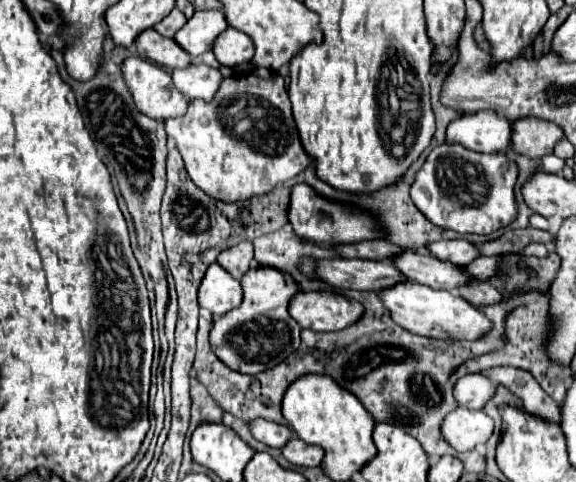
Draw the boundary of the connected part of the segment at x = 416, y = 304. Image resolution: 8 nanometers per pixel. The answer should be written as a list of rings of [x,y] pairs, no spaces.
[[[413,281],[383,289],[379,299],[383,301],[385,309],[389,309],[393,321],[415,335],[433,339],[477,339],[491,329],[491,321],[459,295],[453,297],[449,291],[435,291]]]

